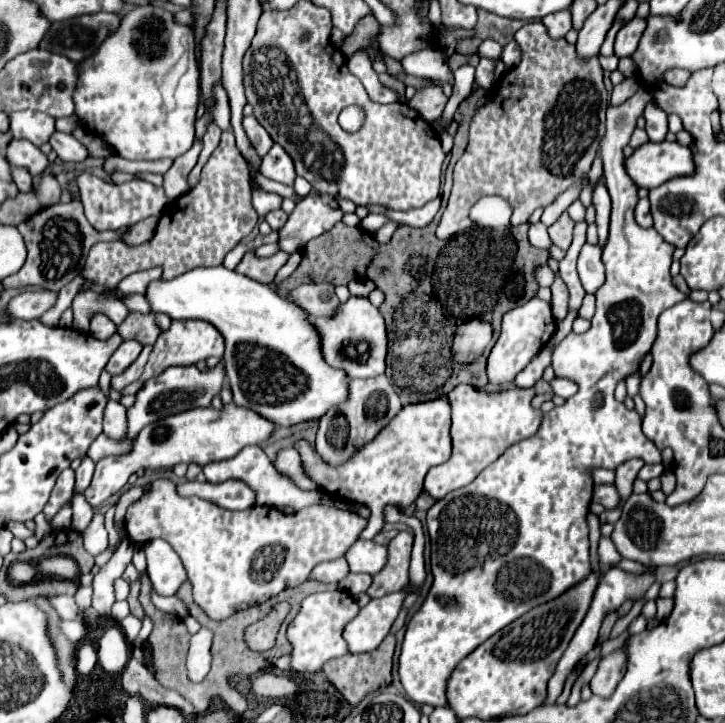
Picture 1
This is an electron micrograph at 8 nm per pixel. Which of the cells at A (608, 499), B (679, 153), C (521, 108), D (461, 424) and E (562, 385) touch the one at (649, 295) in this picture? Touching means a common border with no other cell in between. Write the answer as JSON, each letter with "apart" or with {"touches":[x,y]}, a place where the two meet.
{"A":{"touches":[592,493]},"B":{"touches":[629,176]},"C":{"touches":[605,128]},"D":{"touches":[493,461]},"E":{"touches":[571,380]}}

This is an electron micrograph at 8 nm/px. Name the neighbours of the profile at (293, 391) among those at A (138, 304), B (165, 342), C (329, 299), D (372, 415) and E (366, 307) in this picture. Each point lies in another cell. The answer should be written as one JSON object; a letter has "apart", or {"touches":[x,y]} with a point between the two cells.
{"A":{"touches":[147,302]},"B":{"touches":[211,324]},"C":{"touches":[299,306]},"D":{"touches":[338,404]},"E":{"touches":[322,352]}}

